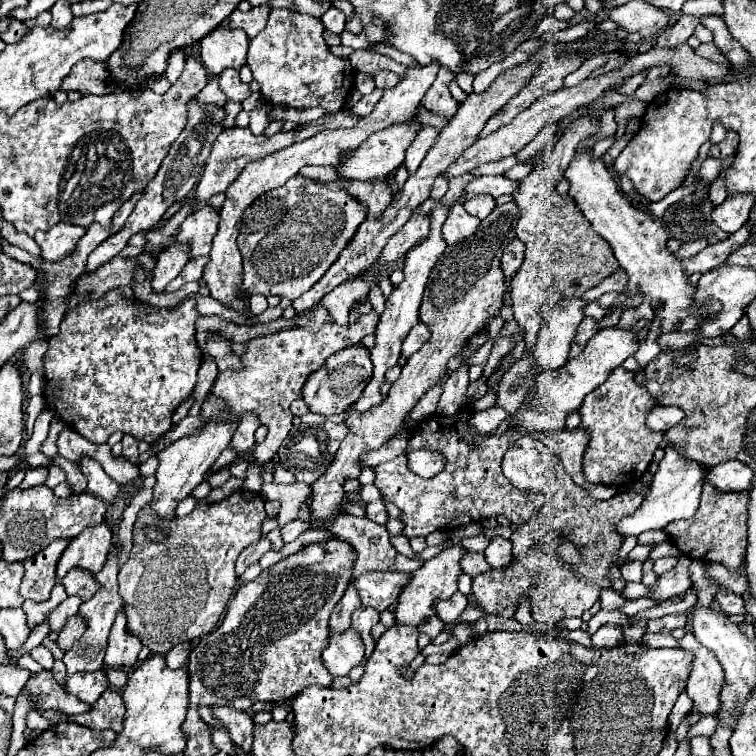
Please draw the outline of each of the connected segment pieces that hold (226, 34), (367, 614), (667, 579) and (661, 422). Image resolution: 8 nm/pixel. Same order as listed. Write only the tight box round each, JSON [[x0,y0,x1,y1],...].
[[200,28,246,76],[352,606,380,660],[652,554,692,600],[646,406,684,432]]

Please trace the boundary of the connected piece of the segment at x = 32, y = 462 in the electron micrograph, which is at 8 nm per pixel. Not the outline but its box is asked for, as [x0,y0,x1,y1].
[25,452,52,468]

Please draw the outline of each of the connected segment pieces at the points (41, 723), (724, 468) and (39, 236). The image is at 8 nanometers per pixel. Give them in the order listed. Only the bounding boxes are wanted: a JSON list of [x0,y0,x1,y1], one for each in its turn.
[[26,710,51,732],[706,460,754,492],[34,224,84,262]]

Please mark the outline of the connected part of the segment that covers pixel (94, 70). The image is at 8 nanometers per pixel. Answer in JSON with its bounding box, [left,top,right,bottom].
[62,60,112,96]

